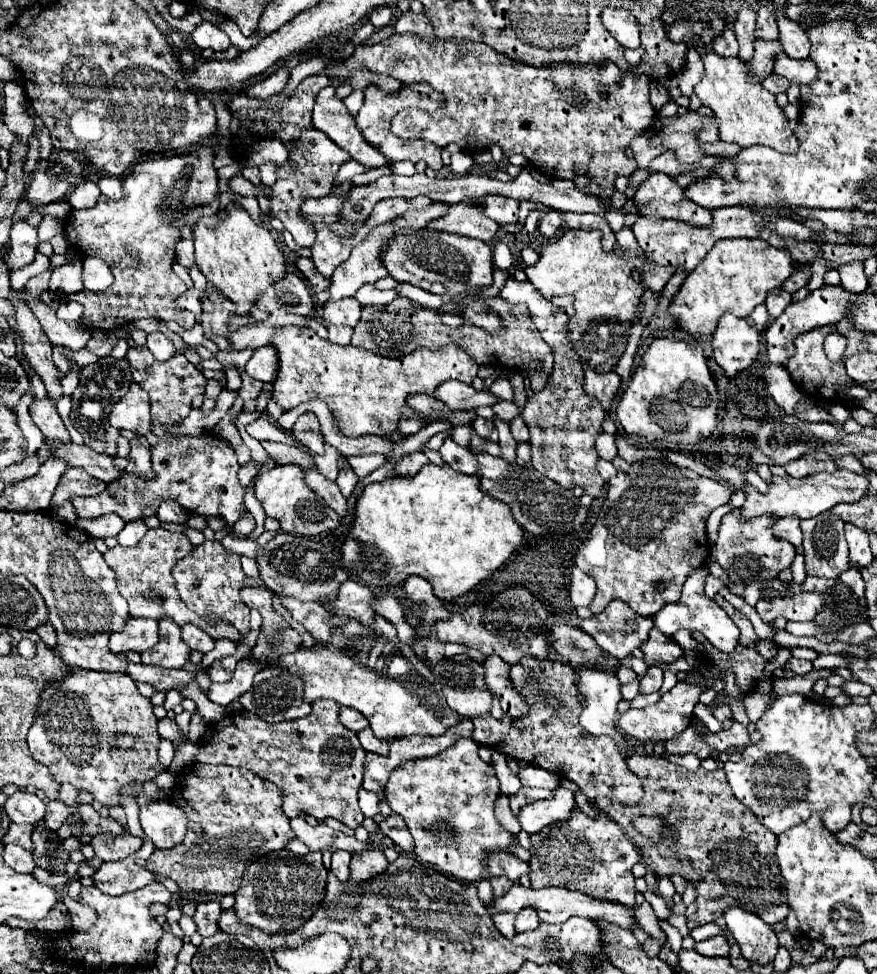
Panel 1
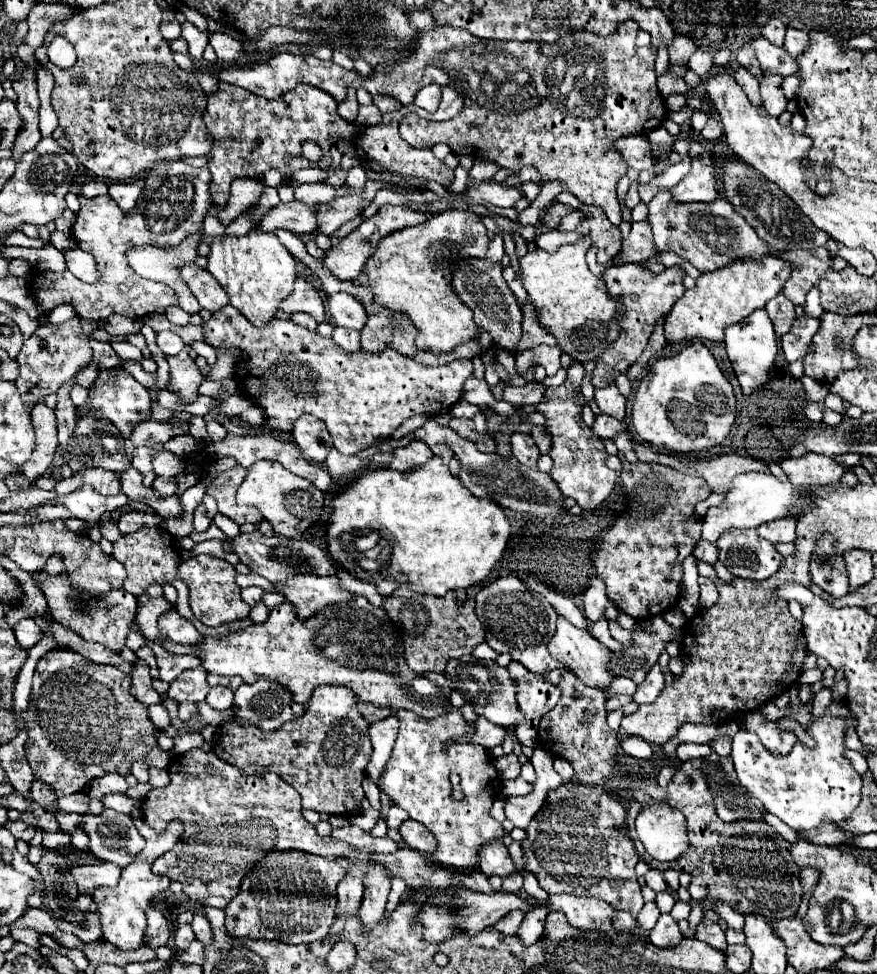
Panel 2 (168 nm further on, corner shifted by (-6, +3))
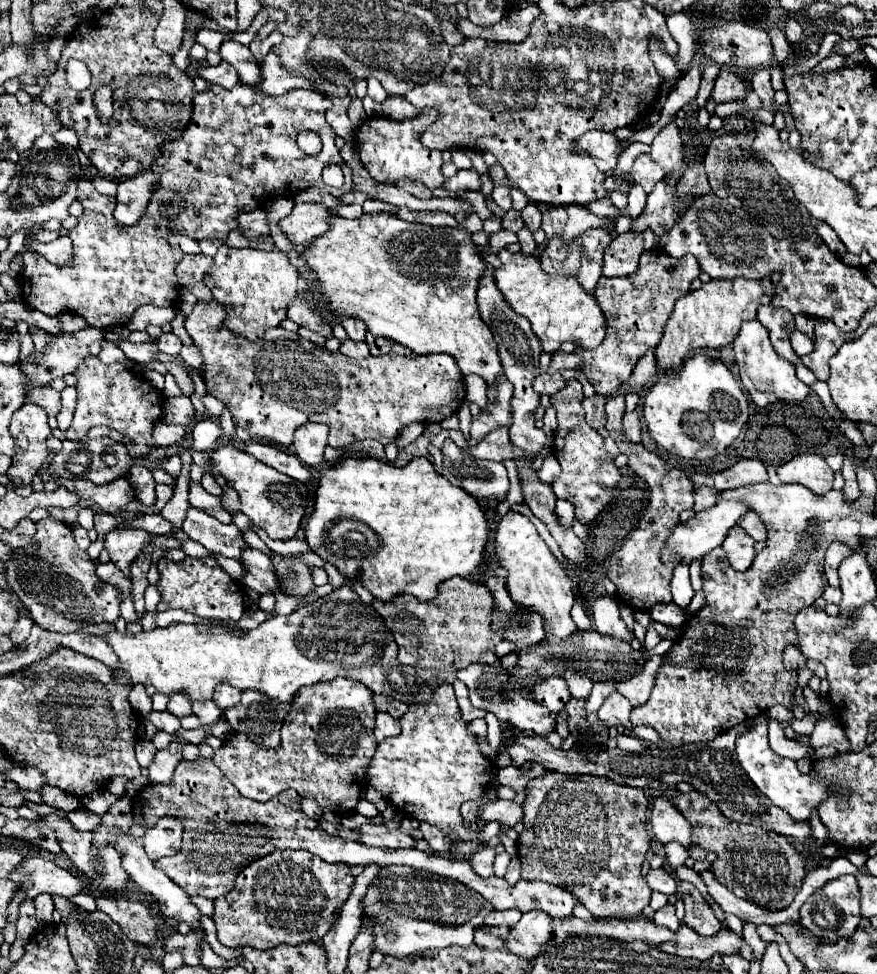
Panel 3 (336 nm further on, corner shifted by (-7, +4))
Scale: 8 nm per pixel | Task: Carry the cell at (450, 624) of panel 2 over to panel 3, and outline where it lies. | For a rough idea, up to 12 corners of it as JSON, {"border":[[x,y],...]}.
{"border":[[455,576],[419,602],[375,600],[397,660],[453,684],[471,662],[497,662],[493,598]]}

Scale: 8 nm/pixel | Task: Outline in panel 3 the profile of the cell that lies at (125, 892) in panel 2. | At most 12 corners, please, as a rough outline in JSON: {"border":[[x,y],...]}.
{"border":[[161,818],[145,832],[145,852],[152,861],[176,854],[183,824]]}

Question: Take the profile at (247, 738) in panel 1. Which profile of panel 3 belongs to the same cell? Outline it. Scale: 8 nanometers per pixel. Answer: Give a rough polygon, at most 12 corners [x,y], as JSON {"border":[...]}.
{"border":[[297,692],[277,748],[235,732],[215,766],[251,800],[293,788],[349,816],[377,750],[373,694]]}

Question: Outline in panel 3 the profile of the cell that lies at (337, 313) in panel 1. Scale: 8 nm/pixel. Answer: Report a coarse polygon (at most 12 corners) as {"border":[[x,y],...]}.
{"border":[[343,318],[351,340],[365,340],[367,326],[359,318]]}

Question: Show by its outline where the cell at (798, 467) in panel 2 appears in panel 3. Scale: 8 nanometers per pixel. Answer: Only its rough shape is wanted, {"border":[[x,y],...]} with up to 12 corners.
{"border":[[817,454],[779,466],[781,482],[815,494],[833,486],[833,470]]}

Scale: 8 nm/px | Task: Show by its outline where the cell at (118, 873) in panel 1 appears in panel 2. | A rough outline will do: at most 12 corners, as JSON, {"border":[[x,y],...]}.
{"border":[[114,863],[72,867],[78,893],[114,887],[120,879]]}

